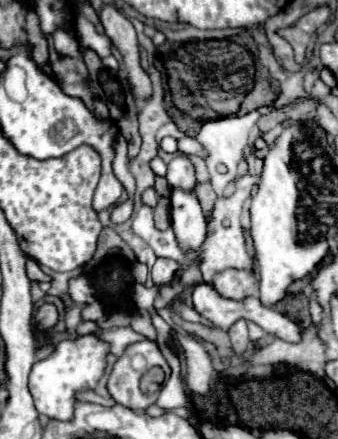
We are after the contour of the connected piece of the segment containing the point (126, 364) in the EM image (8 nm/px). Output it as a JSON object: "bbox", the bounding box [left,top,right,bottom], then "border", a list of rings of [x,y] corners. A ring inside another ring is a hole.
{"bbox":[108,339,168,409],"border":[[[150,339],[132,343],[114,363],[114,369],[108,377],[108,391],[112,399],[130,409],[146,409],[148,405],[152,405],[156,401],[156,393],[144,395],[140,391],[140,377],[154,365],[168,369],[158,343]]]}

